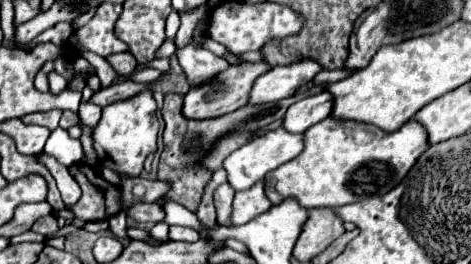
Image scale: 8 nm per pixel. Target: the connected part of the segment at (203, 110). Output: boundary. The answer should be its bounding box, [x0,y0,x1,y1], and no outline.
[183,62,271,120]

